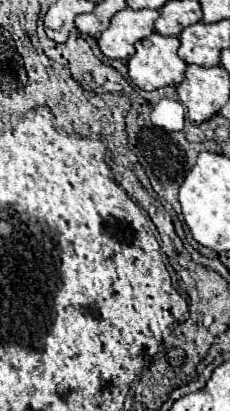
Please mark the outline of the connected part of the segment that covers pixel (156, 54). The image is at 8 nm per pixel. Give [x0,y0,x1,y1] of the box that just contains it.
[129,32,187,90]

